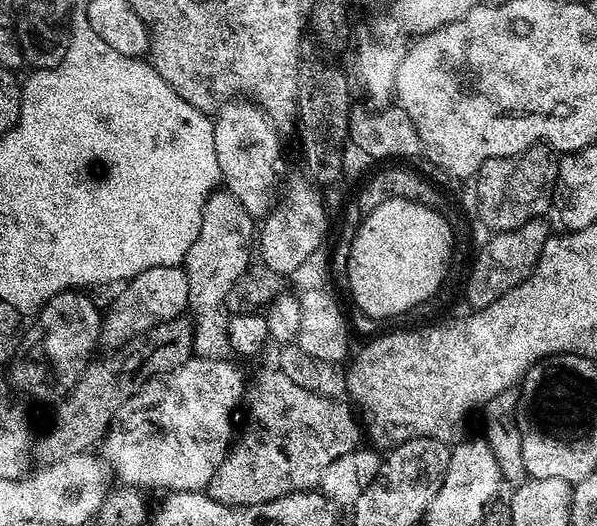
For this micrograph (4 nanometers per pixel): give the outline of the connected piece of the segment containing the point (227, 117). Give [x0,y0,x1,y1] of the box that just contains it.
[212,97,280,216]

